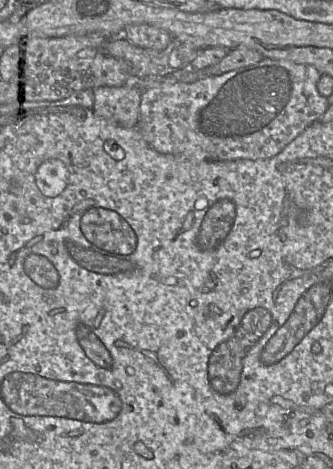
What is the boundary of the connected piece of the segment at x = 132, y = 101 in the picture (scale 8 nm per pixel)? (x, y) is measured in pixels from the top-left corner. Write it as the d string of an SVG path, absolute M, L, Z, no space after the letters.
M132 85L98 87L94 90L94 113L120 126L136 127L142 92Z

